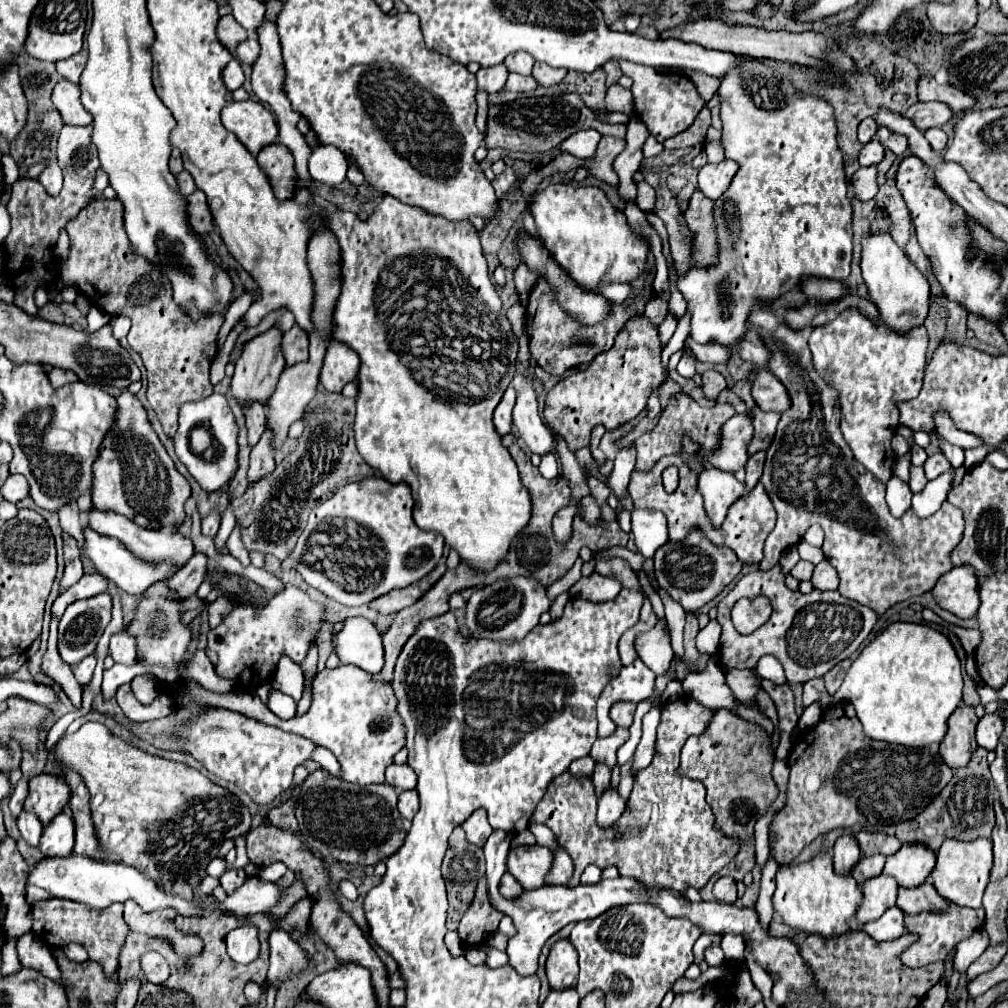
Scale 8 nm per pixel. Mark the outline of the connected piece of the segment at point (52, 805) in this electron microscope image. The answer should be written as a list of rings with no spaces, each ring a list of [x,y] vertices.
[[[42,773],[30,779],[30,793],[24,801],[24,809],[40,817],[42,825],[48,825],[70,801],[72,789],[60,775]]]

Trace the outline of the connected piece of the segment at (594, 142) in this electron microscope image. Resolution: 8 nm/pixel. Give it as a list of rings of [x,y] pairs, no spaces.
[[[586,129],[582,133],[574,133],[574,137],[568,137],[560,145],[560,153],[570,153],[578,159],[592,159],[596,155],[600,135],[594,133],[594,129]]]

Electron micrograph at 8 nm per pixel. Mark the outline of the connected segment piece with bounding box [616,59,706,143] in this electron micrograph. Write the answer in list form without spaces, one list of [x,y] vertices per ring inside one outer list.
[[[616,59],[620,63],[620,69],[624,75],[628,75],[634,85],[632,85],[632,95],[634,95],[634,103],[636,103],[636,115],[648,125],[648,131],[656,137],[658,143],[664,143],[666,139],[686,131],[692,121],[696,119],[696,115],[700,113],[700,109],[704,107],[704,99],[698,95],[694,83],[680,73],[660,73],[654,67],[646,67],[646,65],[638,65],[638,63],[630,63],[626,59]]]

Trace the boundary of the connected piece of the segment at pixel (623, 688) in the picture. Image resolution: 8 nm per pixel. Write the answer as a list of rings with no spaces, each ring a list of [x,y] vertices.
[[[636,659],[604,687],[602,697],[596,703],[599,738],[608,737],[616,730],[614,722],[608,721],[608,711],[616,701],[632,701],[638,705],[640,701],[648,699],[652,701],[652,707],[660,703],[660,697],[654,697],[654,691],[656,691],[654,679],[656,675],[642,661]]]

